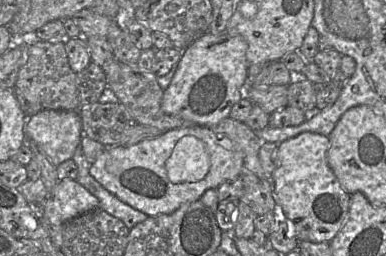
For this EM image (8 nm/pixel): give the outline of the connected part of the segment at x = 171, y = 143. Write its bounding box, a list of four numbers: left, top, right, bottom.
[90,125,245,216]

